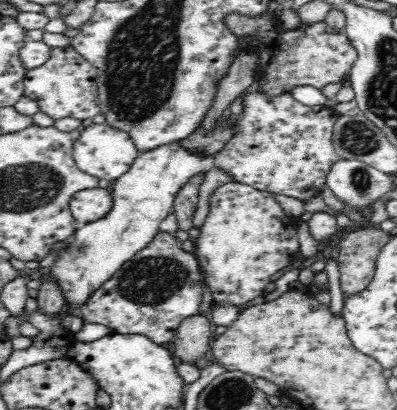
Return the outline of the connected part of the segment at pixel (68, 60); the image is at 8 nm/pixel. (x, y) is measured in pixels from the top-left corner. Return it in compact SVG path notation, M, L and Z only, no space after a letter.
M71 46L67 48L52 48L51 58L43 65L28 70L24 79L24 96L37 101L39 110L51 118L93 118L101 113L98 101L98 85L96 77L98 70L78 54Z

